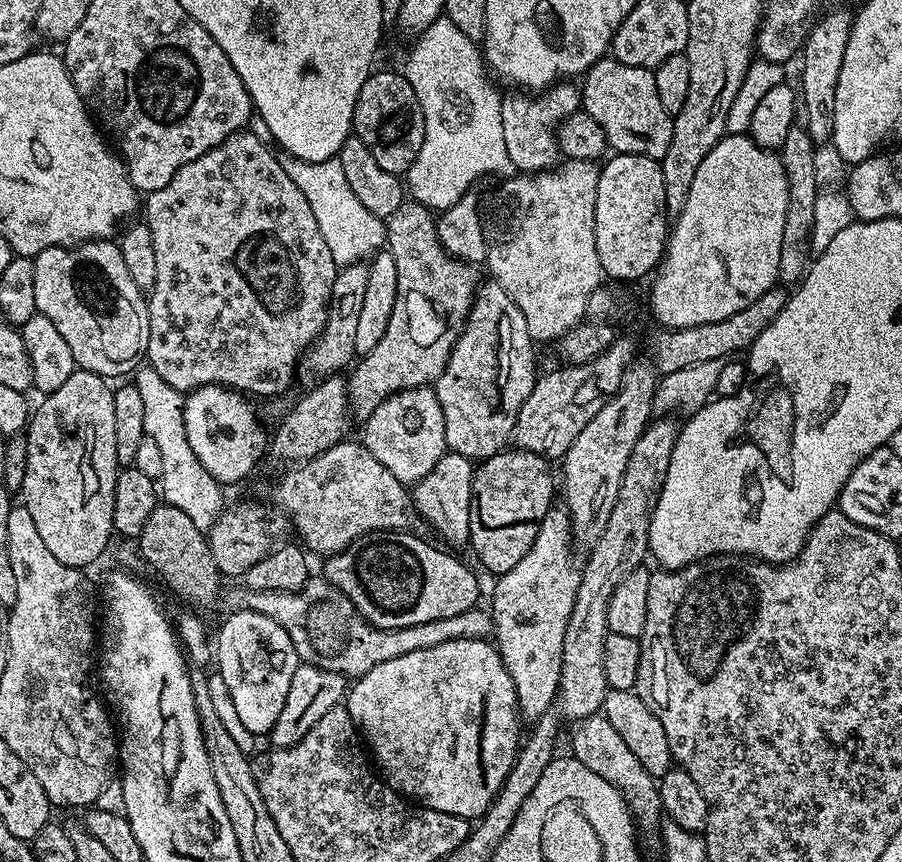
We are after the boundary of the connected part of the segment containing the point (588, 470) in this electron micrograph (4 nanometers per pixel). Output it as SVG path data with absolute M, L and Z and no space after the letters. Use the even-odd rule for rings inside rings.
M647 363L629 364L624 372L624 381L613 396L605 399L602 410L586 422L582 434L574 438L568 453L562 457L564 464L564 501L563 507L572 521L572 539L577 545L591 546L602 538L610 510L618 502L618 486L622 486L622 474L626 474L626 462L630 462L630 453L634 451L634 442L642 438L653 419L652 403L658 383L655 367Z

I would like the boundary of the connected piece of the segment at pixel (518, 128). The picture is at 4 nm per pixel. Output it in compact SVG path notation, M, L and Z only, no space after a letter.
M557 82L539 94L525 94L516 90L513 96L505 95L501 99L502 134L506 141L506 151L510 153L510 162L517 173L546 172L557 163L557 128L582 104L581 89L572 84L575 83Z

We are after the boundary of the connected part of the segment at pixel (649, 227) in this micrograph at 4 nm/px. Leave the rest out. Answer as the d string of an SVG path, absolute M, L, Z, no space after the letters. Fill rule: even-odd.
M616 154L611 158L613 160L603 161L598 178L598 202L594 202L594 242L598 246L598 262L601 273L609 281L640 280L647 272L648 275L655 273L664 259L670 235L662 163L645 156Z

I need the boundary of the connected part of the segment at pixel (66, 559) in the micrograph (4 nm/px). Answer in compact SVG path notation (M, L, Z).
M77 370L70 374L70 378L66 378L66 382L62 382L62 386L58 386L58 390L47 393L43 397L44 401L40 405L35 405L34 411L31 413L26 435L26 478L22 478L22 486L19 495L24 496L22 506L26 510L30 510L30 518L34 518L34 527L38 530L38 538L42 538L42 542L46 542L46 550L50 550L50 554L54 554L54 558L58 558L58 562L62 562L71 568L87 569L87 564L92 564L104 551L108 548L108 543L114 537L114 486L116 485L116 473L121 467L118 458L114 454L114 391L113 385L105 377Z

